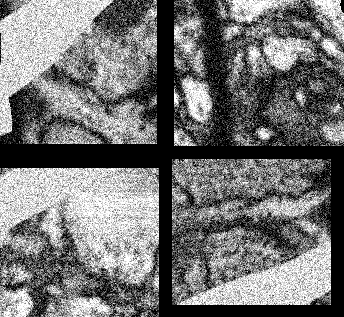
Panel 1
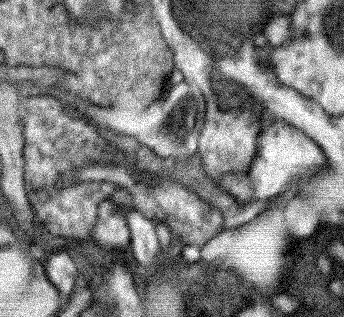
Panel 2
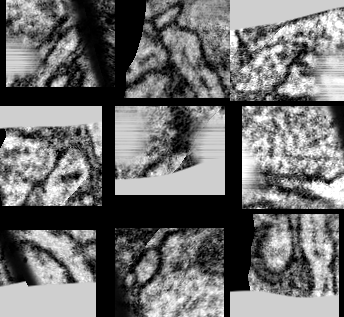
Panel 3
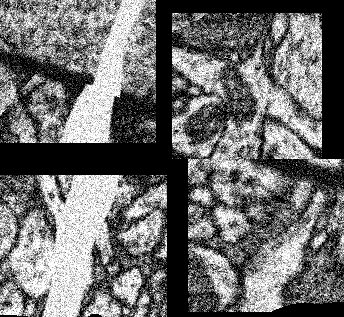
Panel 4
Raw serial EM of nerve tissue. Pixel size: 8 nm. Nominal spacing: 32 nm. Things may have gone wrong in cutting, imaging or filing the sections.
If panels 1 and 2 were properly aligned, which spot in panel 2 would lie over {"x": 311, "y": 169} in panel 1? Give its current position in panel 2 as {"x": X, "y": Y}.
{"x": 161, "y": 70}

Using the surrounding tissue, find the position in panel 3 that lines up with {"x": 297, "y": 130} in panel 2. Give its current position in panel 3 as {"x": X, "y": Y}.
{"x": 45, "y": 255}

